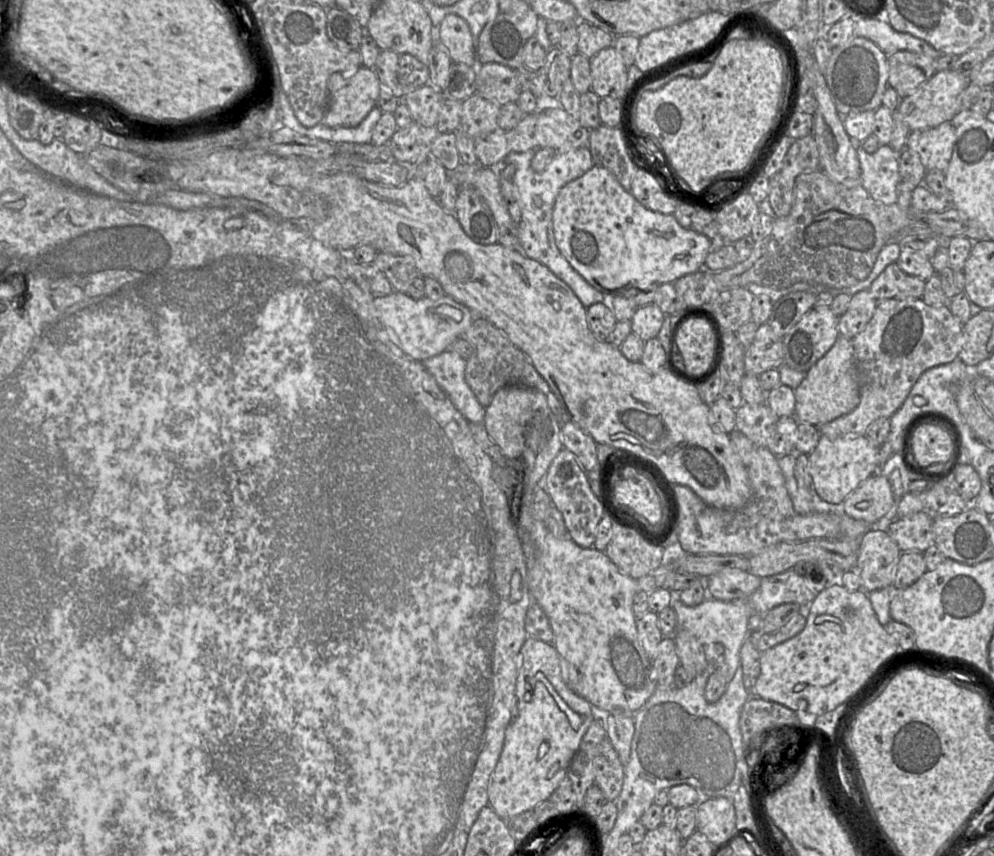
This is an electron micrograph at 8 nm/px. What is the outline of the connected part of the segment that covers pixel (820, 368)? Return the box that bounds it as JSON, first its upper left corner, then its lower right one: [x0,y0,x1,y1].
[794,336,860,427]

